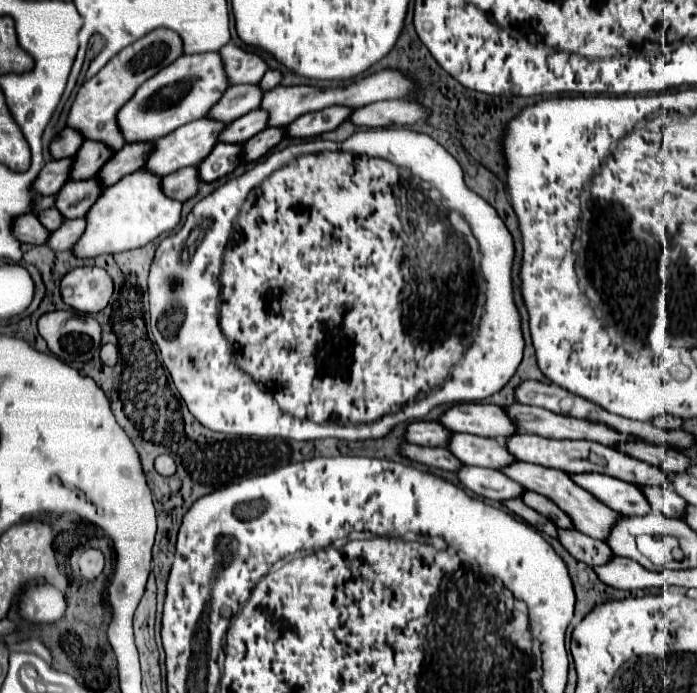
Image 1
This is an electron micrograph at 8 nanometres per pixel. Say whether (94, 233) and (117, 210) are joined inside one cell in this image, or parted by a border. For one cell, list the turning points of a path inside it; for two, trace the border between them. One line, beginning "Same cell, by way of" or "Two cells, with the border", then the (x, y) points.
Same cell, by way of (111, 227)

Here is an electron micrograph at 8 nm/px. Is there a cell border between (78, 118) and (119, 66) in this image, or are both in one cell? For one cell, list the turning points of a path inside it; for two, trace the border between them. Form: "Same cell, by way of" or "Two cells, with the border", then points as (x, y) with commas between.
Same cell, by way of (100, 91)

